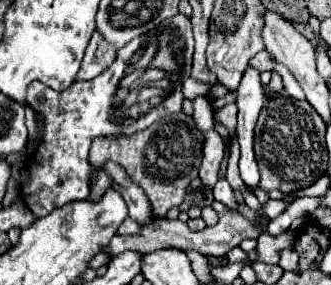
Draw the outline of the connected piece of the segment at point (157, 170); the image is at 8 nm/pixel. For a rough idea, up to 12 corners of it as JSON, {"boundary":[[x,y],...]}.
{"boundary":[[185,113],[133,137],[95,139],[89,201],[125,167],[163,219],[201,165],[203,133]]}

